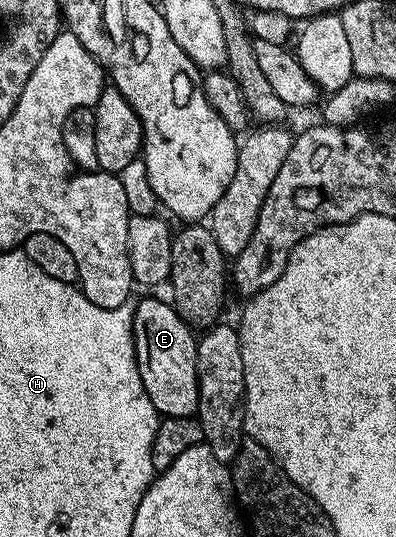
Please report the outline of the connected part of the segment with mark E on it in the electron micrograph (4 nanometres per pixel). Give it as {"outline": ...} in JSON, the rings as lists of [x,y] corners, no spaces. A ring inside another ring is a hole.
{"outline":[[[147,294],[140,304],[134,305],[133,338],[141,382],[160,417],[195,416],[199,410],[196,333],[168,301],[166,304],[151,295],[155,294]]]}

